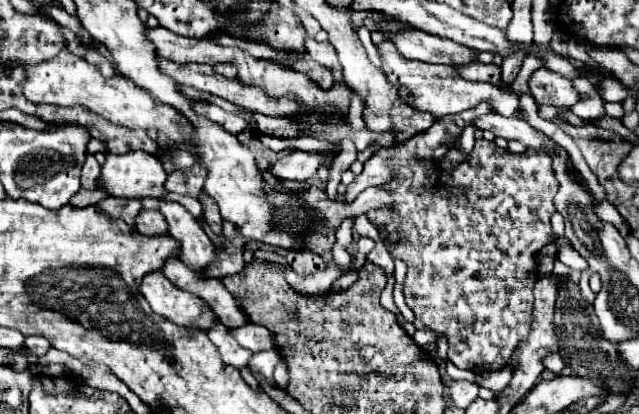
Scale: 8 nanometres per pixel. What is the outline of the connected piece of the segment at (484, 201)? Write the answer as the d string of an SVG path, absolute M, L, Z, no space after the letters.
M476 140L474 150L468 154L468 158L464 158L454 170L444 170L442 166L432 166L426 168L422 162L416 162L414 166L406 166L400 168L392 174L392 180L382 184L384 190L392 192L394 202L386 208L380 210L370 210L366 212L368 220L374 226L382 226L386 230L386 242L390 244L390 256L400 258L408 272L404 278L404 298L406 304L412 308L412 312L416 314L416 318L420 318L420 322L430 328L432 332L438 332L440 336L444 336L448 340L448 360L452 364L456 364L458 368L466 368L472 372L492 372L492 370L502 370L512 352L516 350L518 342L522 338L526 338L528 330L530 330L530 322L532 322L532 304L534 304L534 282L538 278L538 262L536 256L542 250L542 246L552 244L556 240L556 234L552 232L550 226L550 216L556 212L554 210L554 194L558 190L558 180L552 172L552 158L548 154L542 154L542 150L526 150L522 154L512 154L506 148L498 148L494 142L488 140Z

